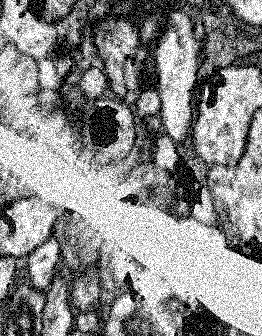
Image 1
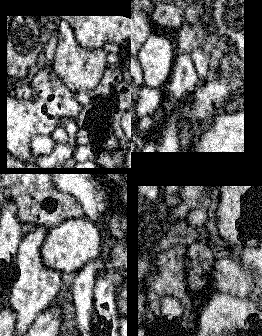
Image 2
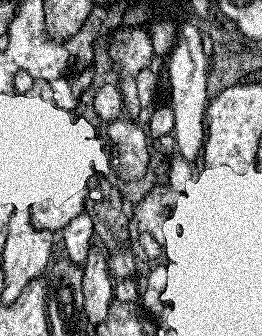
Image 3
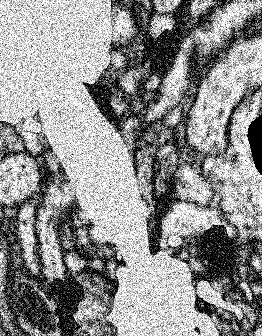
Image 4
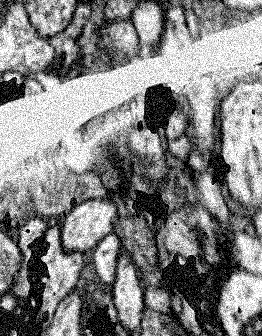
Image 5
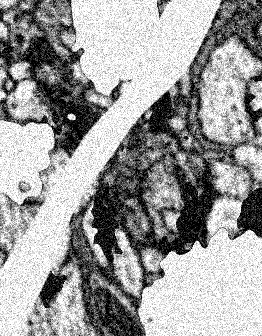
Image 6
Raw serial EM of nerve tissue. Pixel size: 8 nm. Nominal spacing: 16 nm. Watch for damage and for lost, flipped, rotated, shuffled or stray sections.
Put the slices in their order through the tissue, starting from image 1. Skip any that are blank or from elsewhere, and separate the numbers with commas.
1, 3, 5, 6, 2, 4

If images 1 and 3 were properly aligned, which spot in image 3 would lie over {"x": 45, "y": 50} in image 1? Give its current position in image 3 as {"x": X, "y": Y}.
{"x": 57, "y": 72}

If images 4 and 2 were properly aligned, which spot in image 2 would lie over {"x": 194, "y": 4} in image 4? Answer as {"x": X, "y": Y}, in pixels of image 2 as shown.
{"x": 178, "y": 79}

